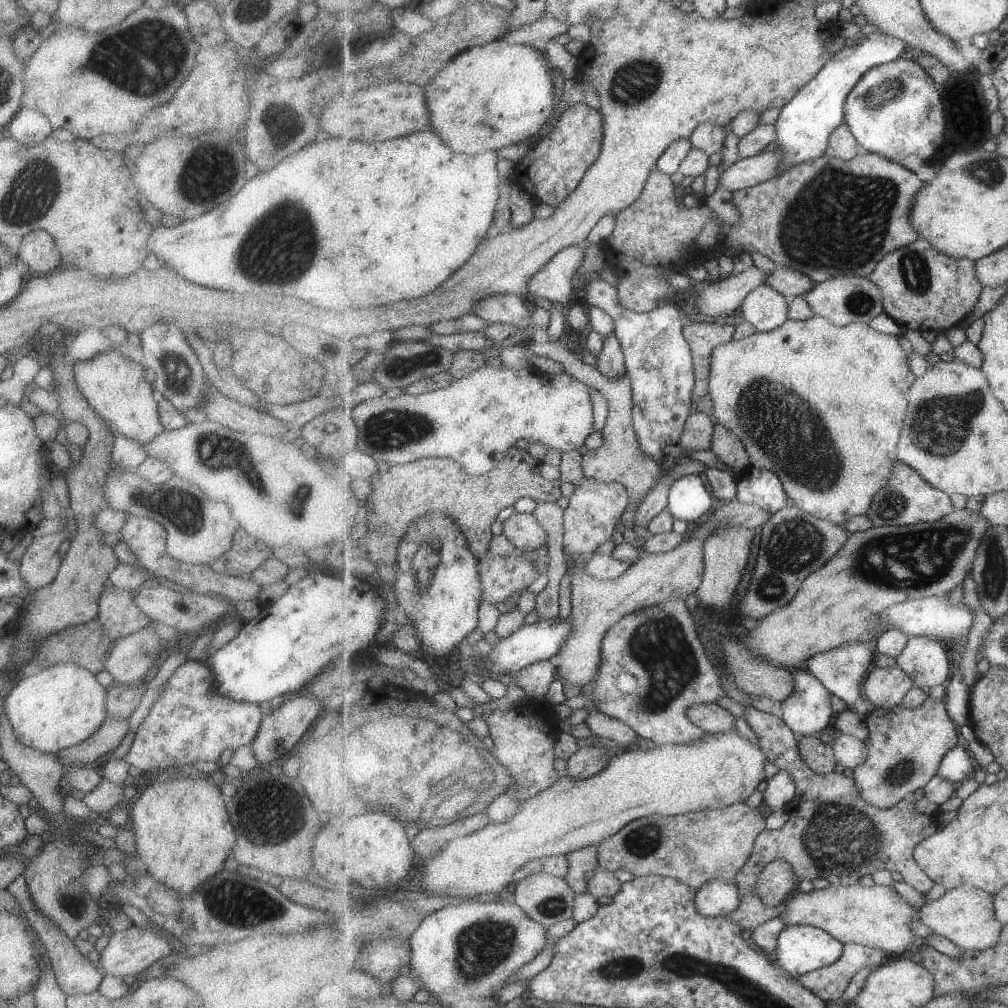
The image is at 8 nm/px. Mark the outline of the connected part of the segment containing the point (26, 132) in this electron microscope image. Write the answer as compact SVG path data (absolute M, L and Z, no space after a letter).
M22 107L9 122L8 130L12 137L24 146L43 142L53 132L51 120L40 111Z

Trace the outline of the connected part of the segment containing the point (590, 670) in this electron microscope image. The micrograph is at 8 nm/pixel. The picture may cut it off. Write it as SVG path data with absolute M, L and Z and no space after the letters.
M738 498L726 502L715 511L708 522L700 522L690 539L680 543L678 548L667 553L647 553L618 580L607 581L593 577L585 571L587 564L576 562L581 553L567 552L568 566L564 569L571 572L573 610L570 616L575 629L558 654L558 670L565 684L581 686L583 691L583 686L592 682L603 661L604 639L618 621L643 608L650 608L670 599L687 601L692 593L701 588L706 570L705 542L719 527L740 525L747 529L760 528L768 524L773 514L767 508L742 503Z

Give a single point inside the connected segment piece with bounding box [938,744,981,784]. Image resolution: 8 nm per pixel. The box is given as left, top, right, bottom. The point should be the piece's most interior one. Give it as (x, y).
(960, 764)

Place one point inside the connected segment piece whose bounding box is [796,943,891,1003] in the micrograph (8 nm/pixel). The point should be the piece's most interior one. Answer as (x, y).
(830, 983)

